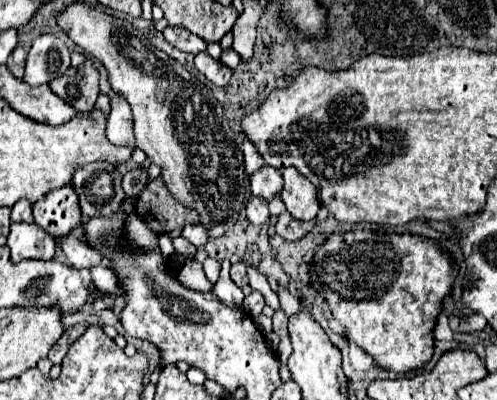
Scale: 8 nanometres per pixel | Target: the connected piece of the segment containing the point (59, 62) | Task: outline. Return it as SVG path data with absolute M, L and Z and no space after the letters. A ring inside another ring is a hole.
M41 34L27 56L25 82L31 86L49 84L69 68L69 50L65 42L53 34Z

